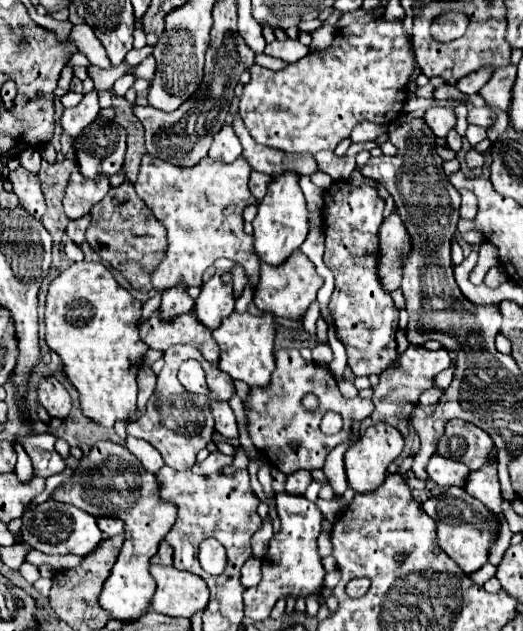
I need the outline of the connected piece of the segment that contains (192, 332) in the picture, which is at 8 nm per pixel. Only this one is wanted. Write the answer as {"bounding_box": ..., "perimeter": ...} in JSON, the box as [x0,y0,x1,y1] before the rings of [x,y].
{"bounding_box":[140,310,220,364],"perimeter":[[[156,310],[148,320],[140,322],[140,338],[154,350],[166,350],[174,344],[190,344],[202,352],[202,356],[216,364],[220,358],[220,348],[214,344],[212,332],[204,328],[192,314],[176,316],[174,320],[164,320],[160,310]]]}

